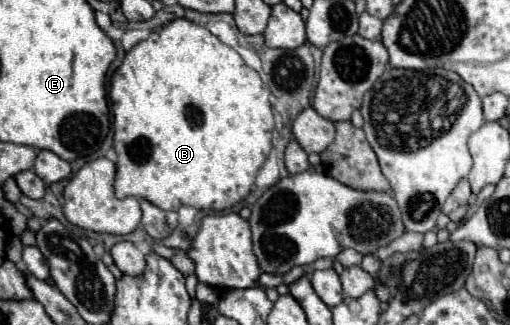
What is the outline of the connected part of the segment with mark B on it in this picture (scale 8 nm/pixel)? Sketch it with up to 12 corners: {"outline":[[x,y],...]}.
{"outline":[[178,18],[110,80],[118,198],[228,210],[270,90]]}

